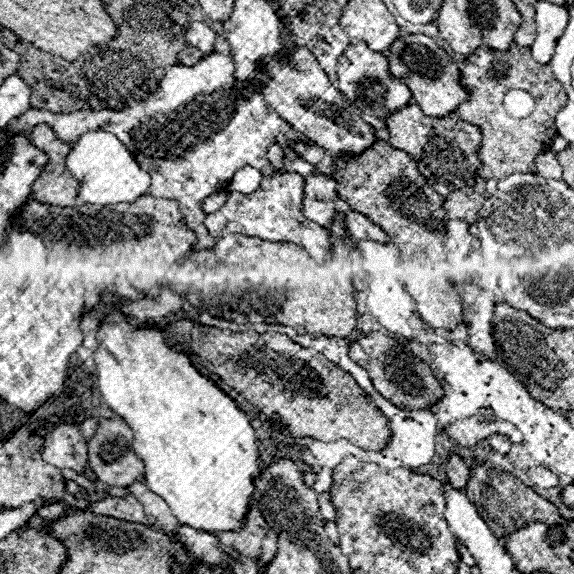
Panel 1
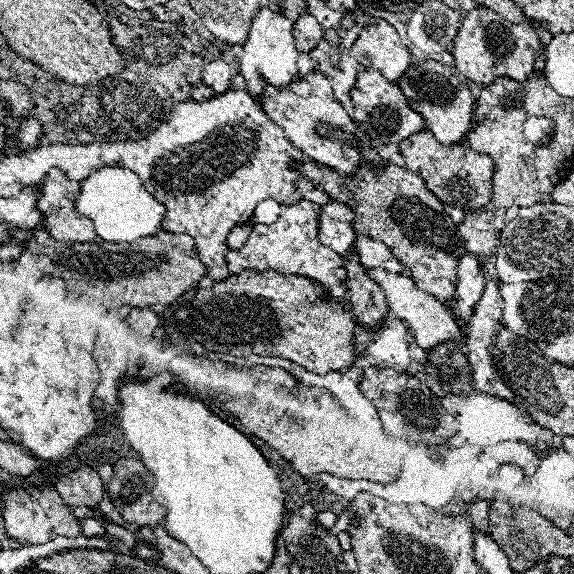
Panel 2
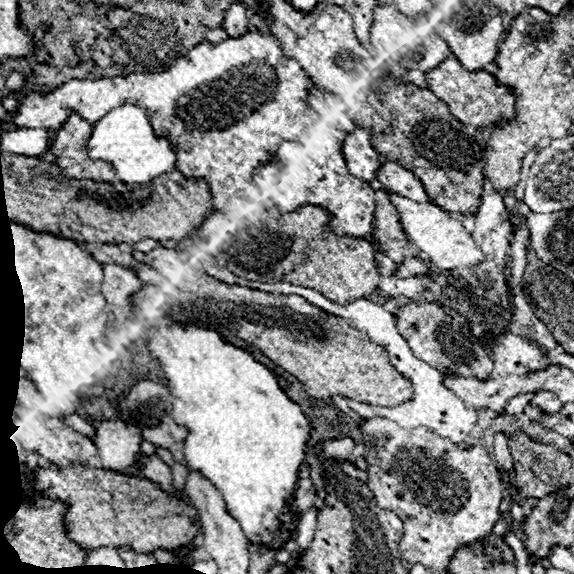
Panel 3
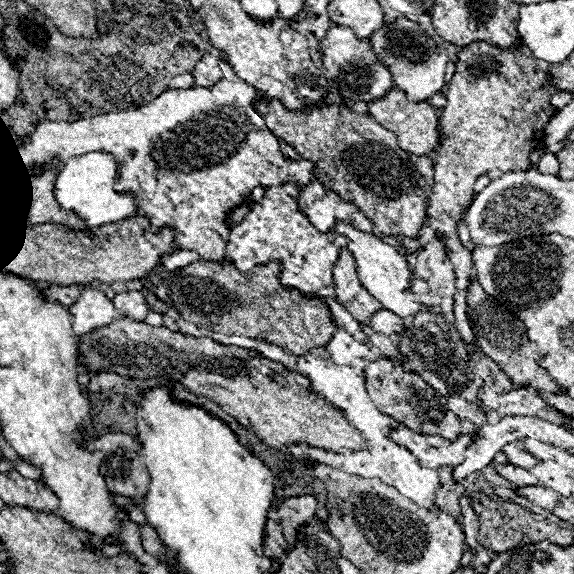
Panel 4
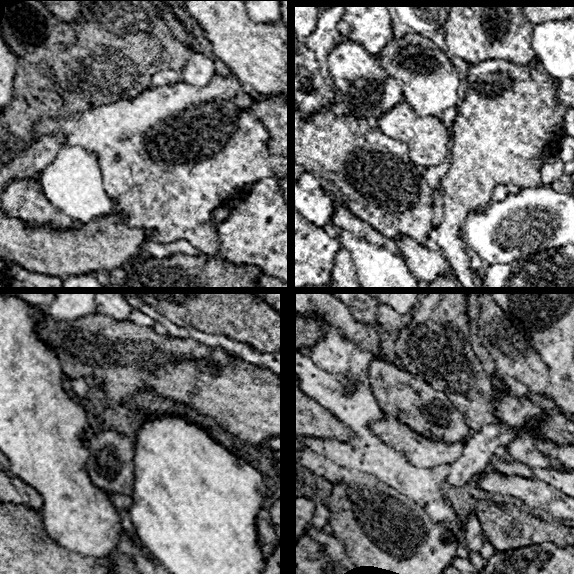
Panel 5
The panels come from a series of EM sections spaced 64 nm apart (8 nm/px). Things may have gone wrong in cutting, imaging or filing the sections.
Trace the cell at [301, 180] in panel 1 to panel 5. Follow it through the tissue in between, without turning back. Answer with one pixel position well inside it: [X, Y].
[264, 230]

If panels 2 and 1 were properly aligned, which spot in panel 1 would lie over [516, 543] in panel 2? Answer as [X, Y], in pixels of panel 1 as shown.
[496, 510]

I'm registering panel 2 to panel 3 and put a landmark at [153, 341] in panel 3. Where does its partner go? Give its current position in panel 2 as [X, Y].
[135, 421]

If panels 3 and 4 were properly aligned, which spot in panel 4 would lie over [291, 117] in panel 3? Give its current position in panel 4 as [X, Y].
[265, 159]

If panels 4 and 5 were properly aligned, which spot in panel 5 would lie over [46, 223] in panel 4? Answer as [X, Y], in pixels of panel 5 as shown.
[38, 214]

